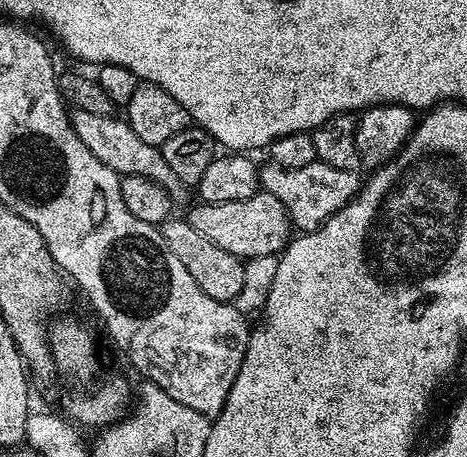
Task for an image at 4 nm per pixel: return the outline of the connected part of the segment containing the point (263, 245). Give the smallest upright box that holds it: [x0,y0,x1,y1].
[203,191,291,259]

